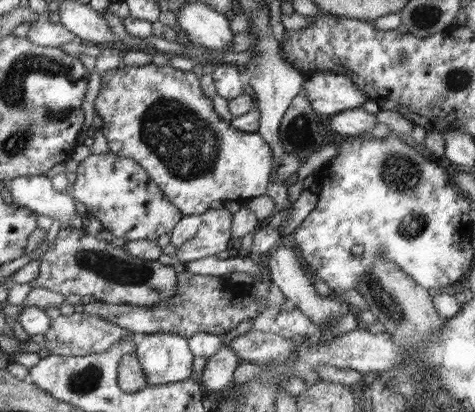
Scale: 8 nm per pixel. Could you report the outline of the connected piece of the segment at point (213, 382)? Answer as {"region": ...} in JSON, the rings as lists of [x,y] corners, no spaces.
{"region":[[[224,345],[215,355],[206,359],[207,363],[203,369],[203,385],[209,391],[221,390],[231,385],[233,372],[242,362],[238,355]]]}

